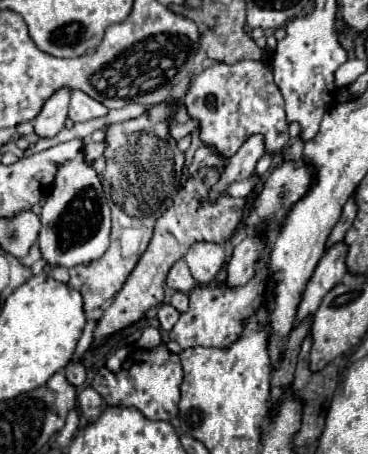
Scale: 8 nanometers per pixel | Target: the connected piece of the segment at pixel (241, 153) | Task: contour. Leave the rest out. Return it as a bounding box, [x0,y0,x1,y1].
[207,135,265,201]

